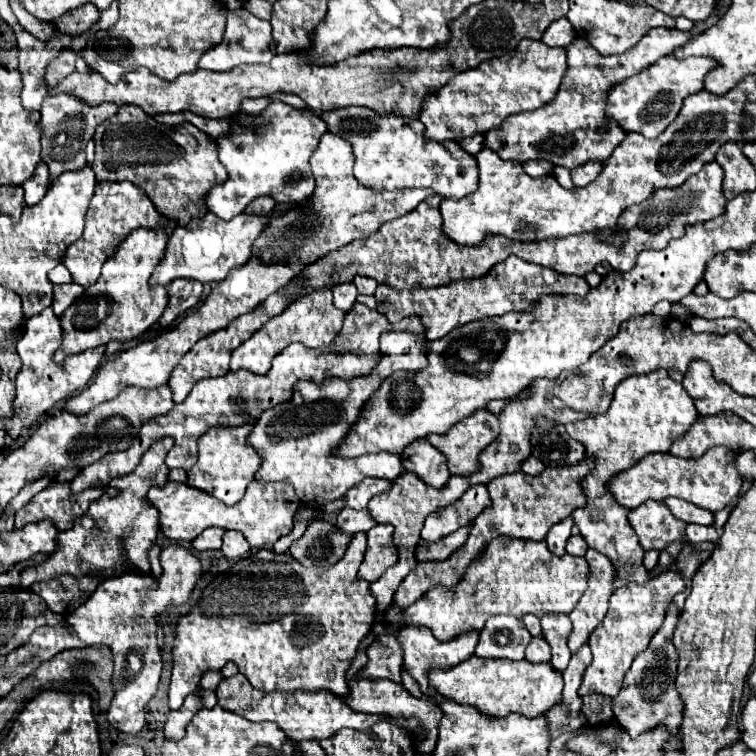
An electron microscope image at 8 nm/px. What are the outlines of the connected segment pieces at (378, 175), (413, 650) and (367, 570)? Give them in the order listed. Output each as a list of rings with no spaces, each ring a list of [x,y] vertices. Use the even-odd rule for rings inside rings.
[[[346,106],[346,108],[338,108],[334,112],[320,112],[318,114],[324,122],[328,132],[346,138],[352,144],[354,150],[354,176],[360,184],[368,186],[368,188],[390,188],[390,190],[398,190],[398,188],[430,188],[436,194],[440,194],[442,198],[462,198],[466,196],[466,192],[474,192],[474,188],[478,188],[478,166],[476,166],[476,158],[472,154],[468,154],[466,150],[462,150],[454,140],[444,140],[444,142],[436,142],[436,140],[426,140],[424,138],[424,130],[422,130],[422,122],[420,120],[412,120],[406,116],[394,116],[394,114],[380,114],[374,112],[370,108],[362,108],[362,106]]]
[[[400,628],[400,632],[398,632],[396,638],[398,638],[400,646],[402,646],[404,666],[408,668],[408,672],[418,680],[422,692],[432,694],[438,700],[442,700],[442,696],[438,696],[436,692],[430,692],[430,686],[428,686],[428,680],[426,680],[426,672],[430,668],[444,668],[444,666],[456,666],[456,664],[460,664],[462,660],[466,660],[466,658],[470,658],[474,654],[474,648],[478,644],[478,632],[468,632],[468,634],[458,636],[454,640],[440,642],[440,640],[434,638],[434,634],[428,628]]]
[[[378,524],[366,534],[368,548],[364,554],[364,562],[358,570],[358,578],[374,582],[386,572],[386,568],[398,562],[398,548],[392,540],[392,532],[394,532],[394,526]]]

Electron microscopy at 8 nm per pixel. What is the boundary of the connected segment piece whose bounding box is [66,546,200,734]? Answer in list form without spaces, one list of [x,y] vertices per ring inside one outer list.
[[[168,546],[160,554],[160,564],[164,568],[162,576],[154,580],[152,576],[114,576],[98,584],[82,606],[66,616],[66,622],[76,630],[78,638],[86,644],[104,644],[112,650],[114,674],[112,688],[114,698],[108,708],[108,722],[124,734],[138,734],[144,726],[144,708],[156,694],[162,658],[156,646],[156,620],[154,616],[164,612],[166,606],[184,604],[192,588],[200,578],[200,560],[190,548]]]

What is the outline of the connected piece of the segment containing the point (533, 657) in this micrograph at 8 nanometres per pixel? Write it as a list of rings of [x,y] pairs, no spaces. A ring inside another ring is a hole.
[[[532,638],[532,642],[526,648],[526,660],[532,664],[540,664],[540,662],[550,662],[550,644],[544,638]]]

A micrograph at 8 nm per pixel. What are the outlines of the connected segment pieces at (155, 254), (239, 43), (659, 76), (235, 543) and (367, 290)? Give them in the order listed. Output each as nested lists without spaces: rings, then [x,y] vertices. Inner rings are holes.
[[[170,220],[170,228],[162,228],[162,232],[132,232],[120,244],[118,252],[110,260],[106,260],[98,282],[86,288],[82,298],[68,306],[66,312],[60,316],[64,340],[62,346],[54,352],[54,360],[58,366],[64,364],[66,356],[92,350],[96,346],[108,344],[110,340],[132,340],[158,322],[166,308],[166,288],[150,288],[148,278],[158,260],[162,260],[166,240],[176,226],[178,224]]]
[[[246,8],[228,12],[228,24],[226,24],[226,32],[224,32],[224,40],[210,48],[198,62],[198,68],[204,70],[212,70],[212,72],[226,72],[232,70],[240,64],[252,64],[252,62],[260,62],[260,64],[268,64],[272,60],[272,52],[270,52],[270,40],[272,40],[272,28],[268,20],[260,20],[256,18],[252,12],[248,12]]]
[[[672,56],[660,58],[654,64],[650,64],[646,70],[610,88],[606,100],[606,116],[616,120],[616,124],[624,132],[642,132],[646,136],[650,134],[646,126],[652,124],[652,138],[656,138],[678,116],[682,108],[682,100],[702,90],[702,80],[712,68],[714,68],[714,60],[710,58],[684,58],[684,60],[676,60]]]
[[[228,530],[222,538],[222,548],[220,550],[226,558],[238,558],[238,556],[242,556],[250,550],[250,544],[246,542],[246,538],[240,532]]]
[[[360,276],[360,278],[354,278],[354,286],[358,288],[358,294],[374,294],[378,284],[374,284],[374,280],[366,280],[364,276]]]

